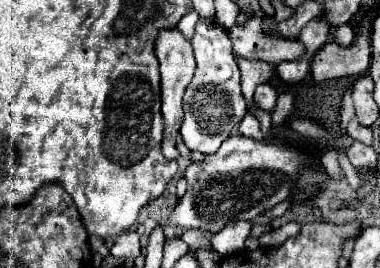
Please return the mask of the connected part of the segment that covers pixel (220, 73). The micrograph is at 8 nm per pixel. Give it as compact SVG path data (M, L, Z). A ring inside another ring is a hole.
M198 19L192 47L196 73L184 91L184 123L180 125L180 135L190 151L208 155L230 137L230 131L248 113L248 105L240 91L240 69L232 57L232 45L226 29L220 27L216 19Z

